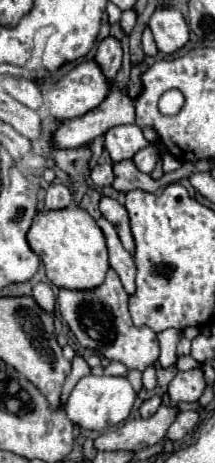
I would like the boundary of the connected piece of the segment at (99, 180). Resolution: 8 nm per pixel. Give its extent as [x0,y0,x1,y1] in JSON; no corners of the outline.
[91,163,113,187]

